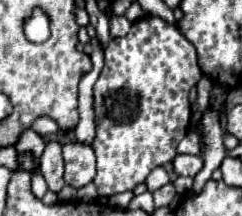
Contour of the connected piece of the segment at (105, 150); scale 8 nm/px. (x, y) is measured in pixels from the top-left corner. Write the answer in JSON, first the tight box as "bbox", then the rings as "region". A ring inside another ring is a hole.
{"bbox":[93,16,203,196],"region":[[[145,16],[133,22],[125,38],[113,38],[105,48],[105,68],[95,82],[95,126],[97,134],[93,140],[93,150],[97,156],[97,176],[93,184],[99,196],[113,196],[125,190],[133,190],[137,184],[145,182],[151,170],[163,166],[175,158],[175,148],[187,134],[191,124],[191,102],[189,92],[201,80],[203,72],[197,64],[197,54],[193,44],[175,28],[155,16]]]}

